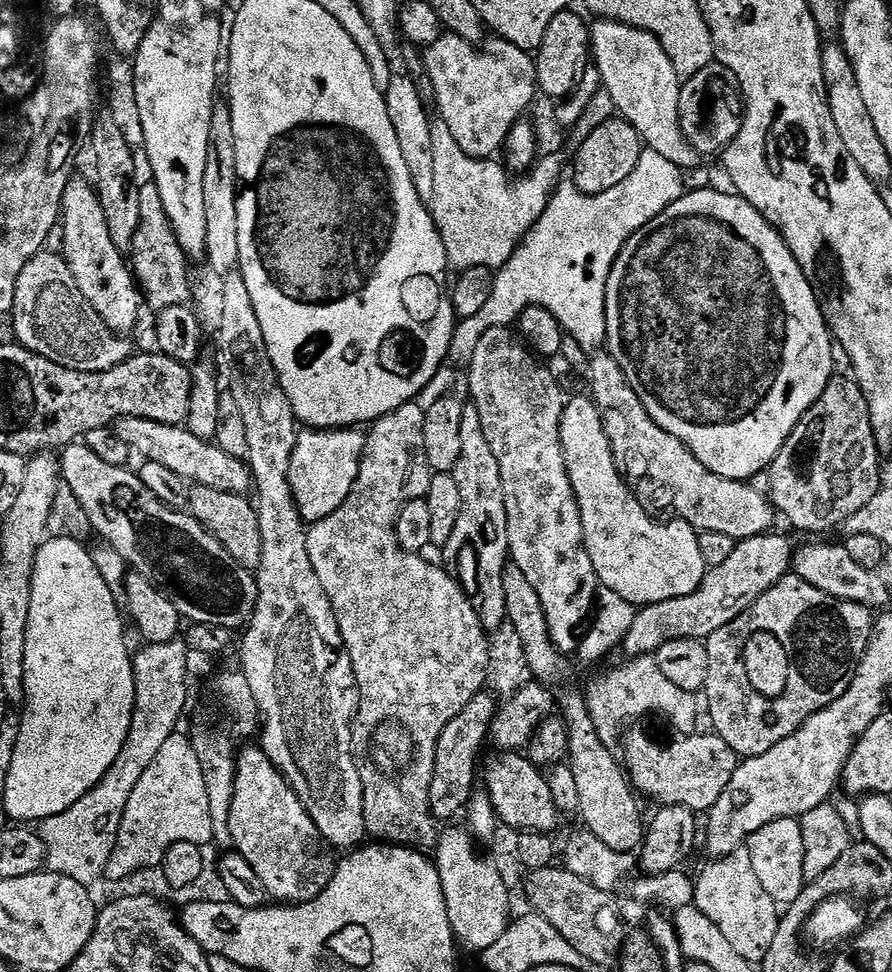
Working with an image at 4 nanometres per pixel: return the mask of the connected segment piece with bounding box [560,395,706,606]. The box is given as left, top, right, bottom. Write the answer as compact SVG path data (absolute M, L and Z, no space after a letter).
M587 395L576 396L573 400L571 397L565 403L560 423L560 441L566 470L580 511L584 545L590 554L590 562L594 562L597 581L614 594L618 594L618 598L633 606L657 604L666 602L670 598L682 598L686 594L694 594L706 571L696 529L691 528L685 520L672 518L667 522L661 522L644 511L632 495L631 488L624 483L620 471L616 469L610 442L602 426L602 418L598 414L596 403Z

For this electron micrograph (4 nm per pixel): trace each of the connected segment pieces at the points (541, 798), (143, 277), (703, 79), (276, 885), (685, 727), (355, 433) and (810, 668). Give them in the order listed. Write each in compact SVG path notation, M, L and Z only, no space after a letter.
M500 750L482 768L482 788L494 806L499 823L508 828L525 832L555 833L562 820L554 798L550 798L550 786L546 786L544 774L527 755L516 750Z
M151 182L141 183L138 194L138 228L132 238L130 249L130 271L138 285L143 303L152 307L152 310L169 308L170 306L185 306L192 296L192 280L188 277L189 257L184 255L174 230L170 226L170 220L166 218L166 208L162 206L162 196L158 194L158 186Z
M719 62L706 65L698 74L687 77L681 83L680 97L678 98L678 122L682 126L682 134L690 146L700 153L701 157L708 158L715 154L723 153L728 148L730 142L738 134L738 130L744 121L744 95L740 89L740 80L729 68Z
M263 747L244 748L235 753L236 781L234 782L234 796L230 802L230 822L228 835L230 844L242 858L250 864L250 869L257 874L258 880L265 887L267 895L273 901L286 904L304 904L308 900L318 898L322 890L336 873L337 857L333 849L324 843L318 826L314 826L314 818L302 806L298 794L288 784L284 775L273 766L270 758L264 753Z
M655 655L638 656L623 661L621 668L608 672L597 684L592 684L586 691L590 718L593 719L596 731L601 742L607 746L614 745L622 736L620 727L627 720L636 720L639 716L648 716L651 712L661 712L668 716L668 720L677 728L677 733L692 734L696 728L696 700L697 697L690 692L678 690L670 678L658 670Z
M356 428L304 430L297 435L287 477L292 500L305 525L311 526L322 518L330 518L330 514L346 502L360 473L365 439L365 433Z
M789 574L779 580L762 598L758 598L748 610L741 614L738 621L739 627L746 628L749 633L768 631L778 638L785 647L789 656L789 677L786 678L786 686L783 695L768 699L760 696L751 688L747 680L744 662L741 656L742 640L736 637L733 625L722 626L722 630L714 630L704 644L706 650L706 682L702 689L702 700L708 703L708 716L712 719L711 731L726 742L736 751L737 757L747 758L750 756L761 756L770 750L770 746L778 746L782 738L790 738L794 730L798 730L812 717L818 714L830 702L842 698L850 686L852 676L856 673L858 662L870 642L872 633L872 621L874 619L873 609L865 608L862 604L846 602L810 586L802 578Z

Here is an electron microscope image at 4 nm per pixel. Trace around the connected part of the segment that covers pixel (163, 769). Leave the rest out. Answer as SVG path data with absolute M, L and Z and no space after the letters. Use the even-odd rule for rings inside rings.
M177 730L170 738L166 738L162 750L154 754L154 762L146 766L146 774L138 778L138 786L130 794L126 802L124 817L116 835L116 845L110 854L110 860L104 871L104 876L112 880L124 880L151 864L163 865L166 850L174 846L174 842L190 842L207 846L213 843L212 819L210 818L210 798L206 795L206 780L202 778L202 762L198 762L198 754L194 754L194 746L183 731Z

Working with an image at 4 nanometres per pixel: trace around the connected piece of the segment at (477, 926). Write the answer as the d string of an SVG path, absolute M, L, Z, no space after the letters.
M463 827L460 828L448 828L445 832L443 829L437 835L434 863L438 878L442 878L446 910L450 914L450 926L457 945L482 954L502 938L510 923L508 884L490 861L483 860L476 853L473 837Z

